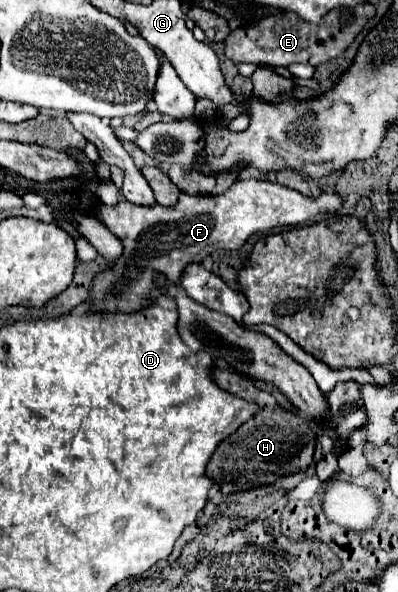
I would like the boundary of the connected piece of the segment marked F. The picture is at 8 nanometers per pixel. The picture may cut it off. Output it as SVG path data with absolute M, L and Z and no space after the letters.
M240 179L222 195L212 197L180 193L174 207L164 207L158 203L144 207L126 199L114 207L100 205L94 217L122 239L124 255L116 265L112 265L112 269L96 277L92 297L88 299L88 309L114 313L148 307L146 295L154 291L154 273L160 271L168 281L176 283L188 263L200 263L214 249L238 249L256 231L266 231L280 225L296 227L312 221L318 215L334 213L342 205L344 199L336 189L322 191L318 197L306 197L292 187L266 179Z

